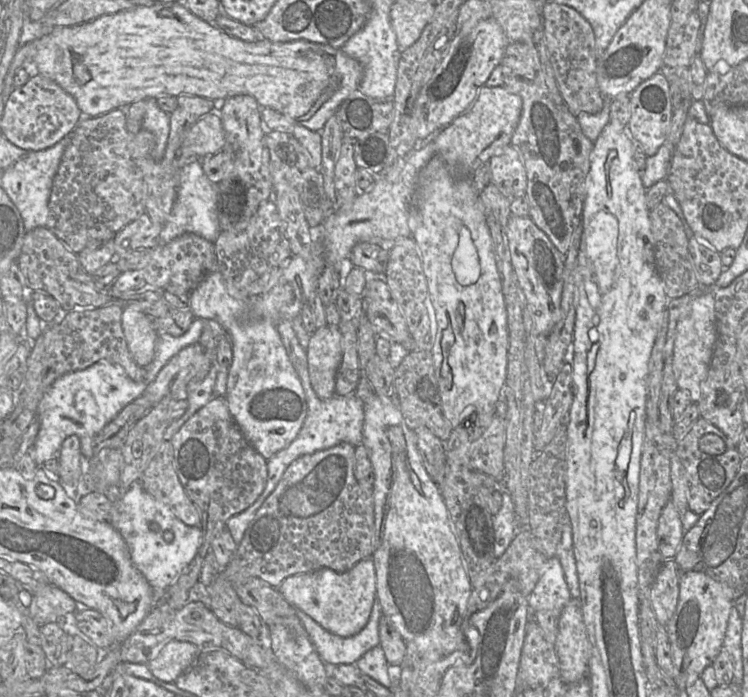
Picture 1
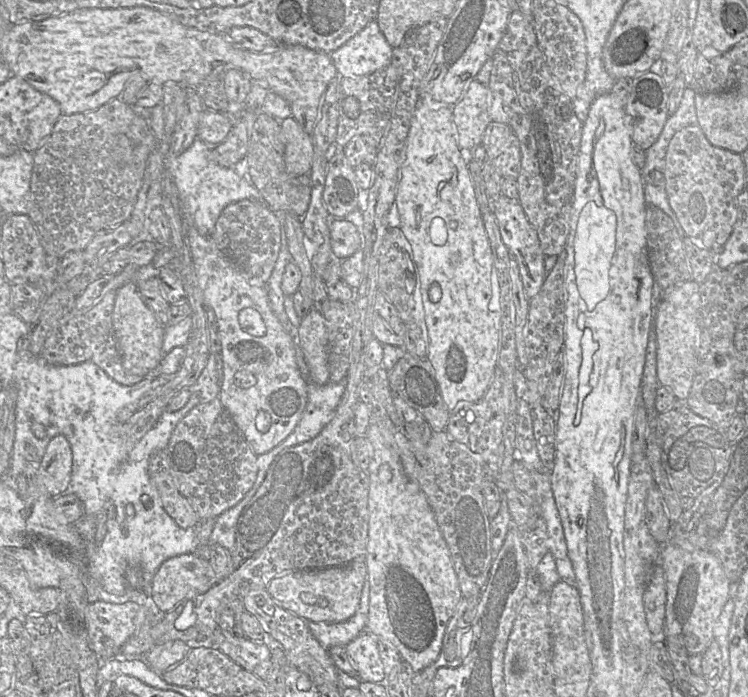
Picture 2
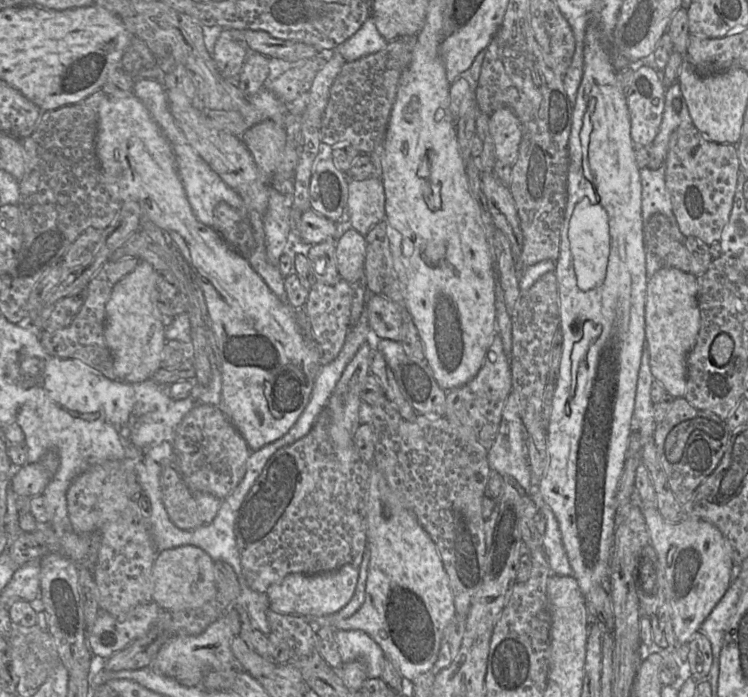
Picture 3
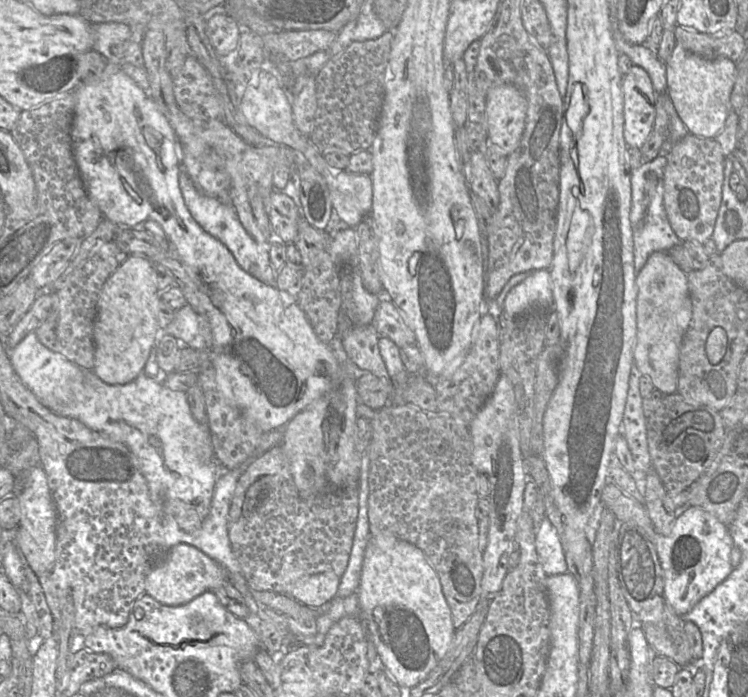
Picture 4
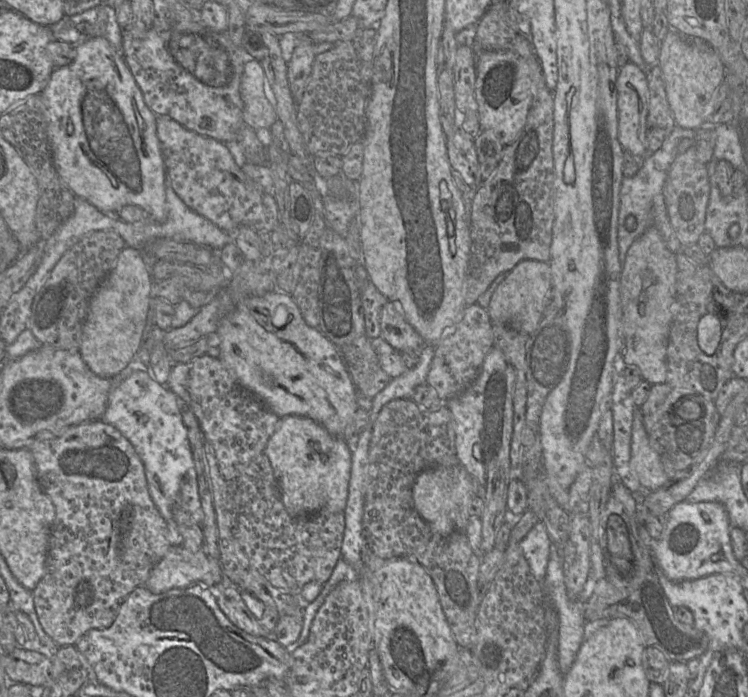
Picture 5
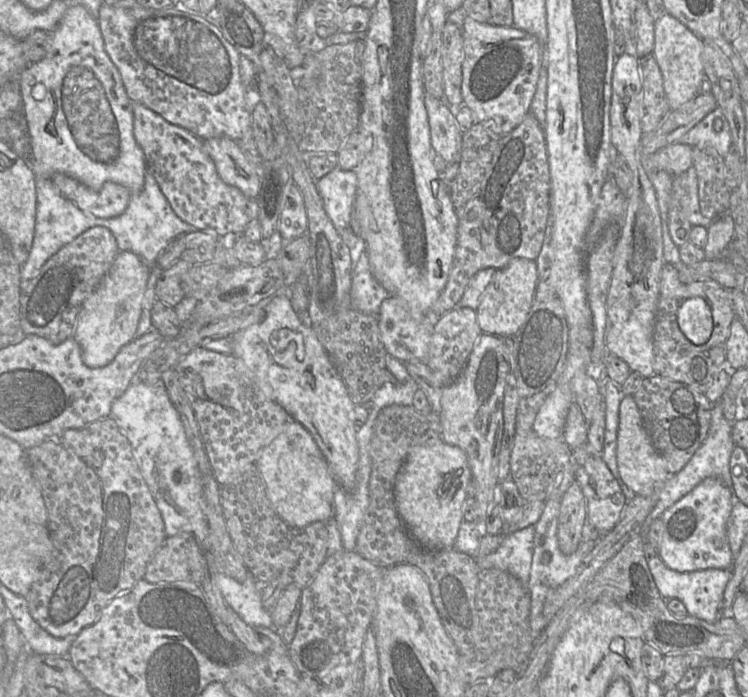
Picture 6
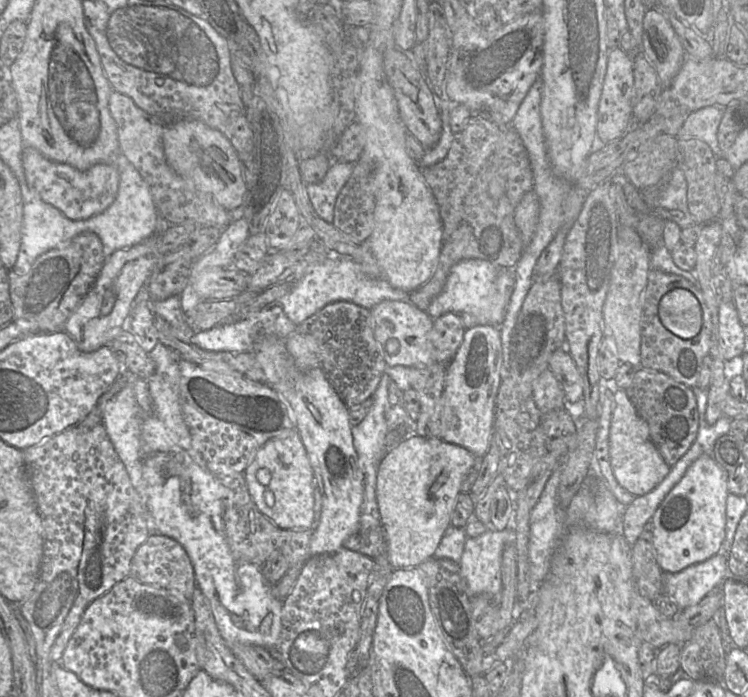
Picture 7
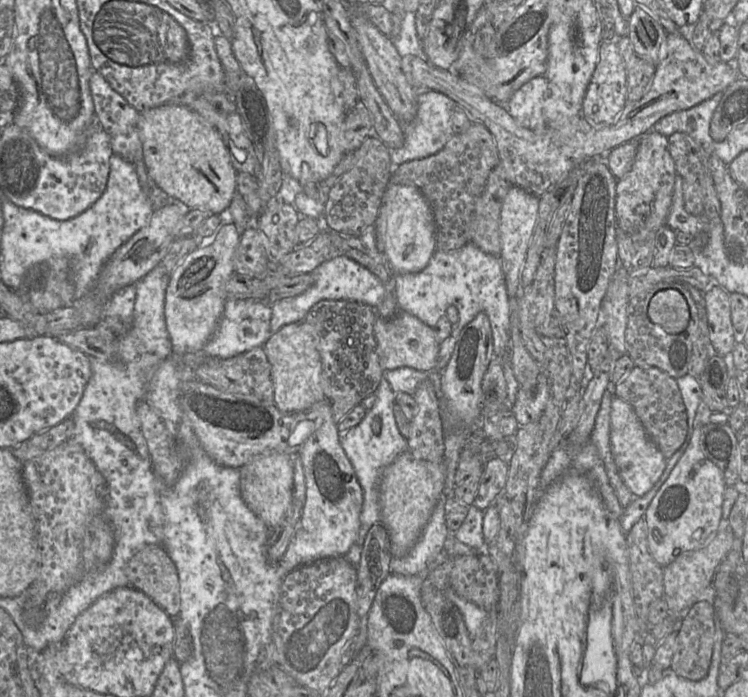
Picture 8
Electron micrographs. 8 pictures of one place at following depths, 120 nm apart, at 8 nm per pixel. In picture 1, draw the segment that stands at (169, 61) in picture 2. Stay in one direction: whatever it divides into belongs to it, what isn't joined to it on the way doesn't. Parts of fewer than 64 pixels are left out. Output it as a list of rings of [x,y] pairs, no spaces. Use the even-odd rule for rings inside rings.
[[[162,2],[100,16],[90,22],[58,26],[43,36],[33,62],[39,75],[59,84],[72,95],[84,116],[96,117],[133,102],[164,96],[192,95],[223,101],[236,95],[254,97],[261,108],[271,108],[311,131],[320,132],[342,102],[359,89],[362,67],[341,48],[307,40],[246,42],[232,37],[214,23],[195,16],[183,3]]]

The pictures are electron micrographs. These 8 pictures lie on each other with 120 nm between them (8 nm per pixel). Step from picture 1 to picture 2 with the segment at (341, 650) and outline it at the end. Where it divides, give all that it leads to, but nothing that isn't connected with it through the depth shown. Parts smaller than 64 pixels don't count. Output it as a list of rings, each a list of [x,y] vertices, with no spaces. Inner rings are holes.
[[[368,576],[364,583],[360,603],[355,614],[343,622],[308,621],[314,637],[325,649],[332,646],[345,647],[349,642],[365,632],[369,610]]]

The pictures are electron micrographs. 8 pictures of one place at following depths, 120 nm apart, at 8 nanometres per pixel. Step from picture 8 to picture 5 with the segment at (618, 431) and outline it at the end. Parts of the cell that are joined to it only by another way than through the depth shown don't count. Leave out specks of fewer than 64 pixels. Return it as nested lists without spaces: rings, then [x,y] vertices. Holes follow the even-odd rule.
[[[639,408],[634,413],[632,425],[630,467],[646,492],[661,488],[669,480],[651,446]]]

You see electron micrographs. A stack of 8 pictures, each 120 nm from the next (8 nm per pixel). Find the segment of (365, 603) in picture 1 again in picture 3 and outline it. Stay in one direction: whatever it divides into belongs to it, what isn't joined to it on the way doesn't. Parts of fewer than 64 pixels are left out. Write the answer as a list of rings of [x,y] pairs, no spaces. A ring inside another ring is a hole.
[[[344,565],[319,574],[289,574],[267,591],[269,608],[300,617],[328,616],[339,612],[352,599],[359,577],[359,567]]]

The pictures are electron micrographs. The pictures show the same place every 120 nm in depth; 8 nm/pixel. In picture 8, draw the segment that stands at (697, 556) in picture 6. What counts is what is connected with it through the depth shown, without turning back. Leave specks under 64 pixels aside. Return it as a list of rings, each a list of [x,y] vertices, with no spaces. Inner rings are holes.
[[[695,427],[692,437],[686,437],[684,442],[688,442],[688,446],[685,452],[650,502],[643,517],[647,524],[649,551],[654,560],[662,567],[669,565],[689,551],[701,548],[721,530],[723,496],[726,486],[720,469],[703,453],[700,436],[700,428]]]

